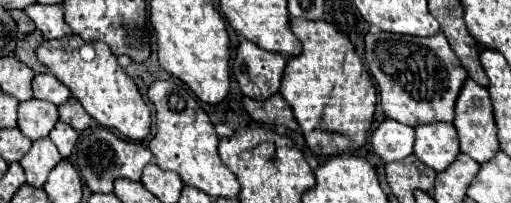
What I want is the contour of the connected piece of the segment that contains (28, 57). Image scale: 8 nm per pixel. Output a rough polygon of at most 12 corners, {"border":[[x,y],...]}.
{"border":[[40,31],[18,41],[16,57],[36,73],[48,69],[36,59],[36,47],[44,41]]}

